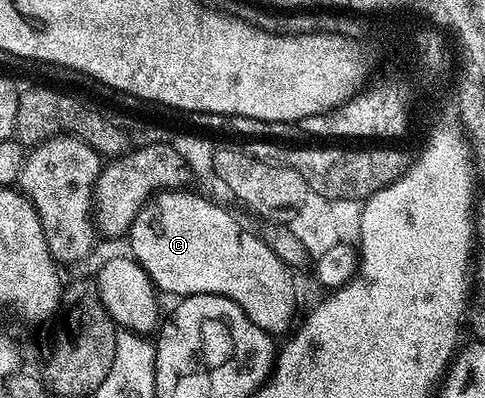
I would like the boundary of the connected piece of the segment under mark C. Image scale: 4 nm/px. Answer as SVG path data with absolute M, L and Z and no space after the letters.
M161 191L141 208L126 233L126 240L132 243L132 259L137 260L146 270L146 274L161 293L169 292L175 298L202 294L224 296L233 300L250 318L250 322L257 324L263 332L287 333L293 327L292 319L296 316L296 288L292 285L293 273L289 267L279 260L265 240L247 232L222 205L188 191Z

